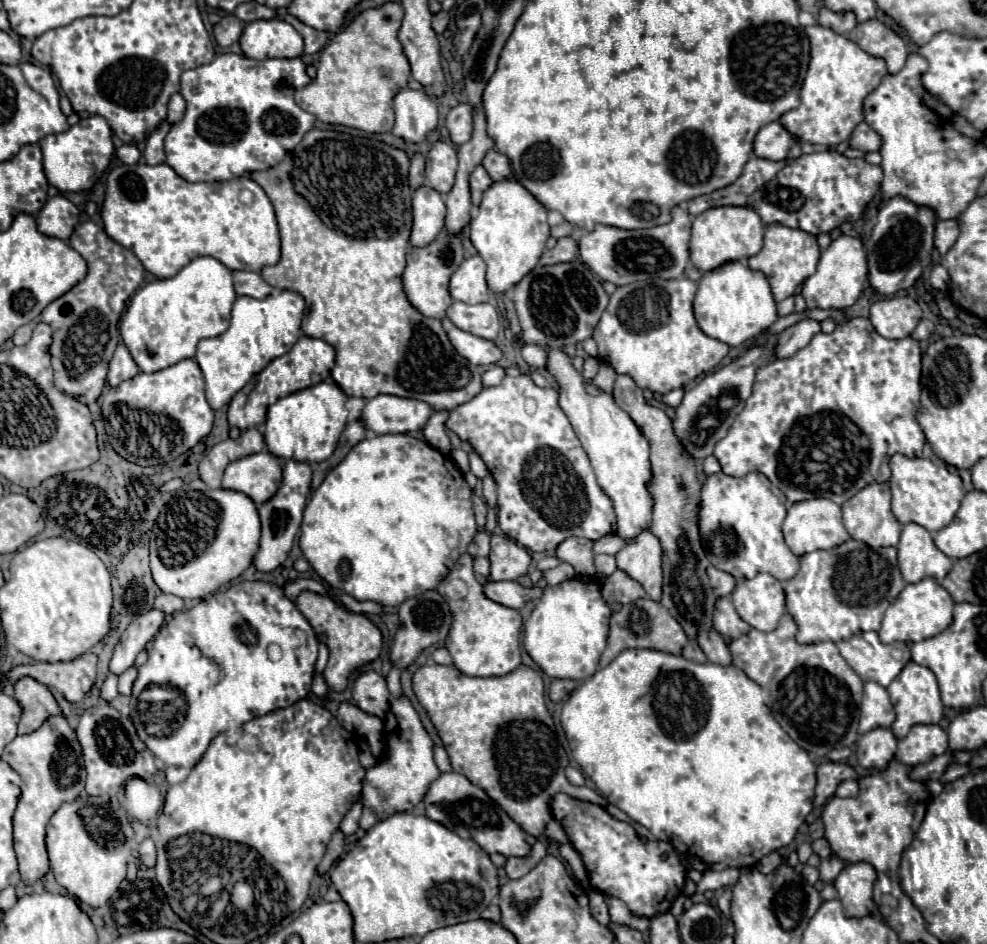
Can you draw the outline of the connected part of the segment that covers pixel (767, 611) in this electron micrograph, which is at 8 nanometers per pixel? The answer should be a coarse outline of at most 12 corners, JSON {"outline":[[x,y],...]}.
{"outline":[[770,574],[740,580],[732,602],[740,618],[774,630],[786,610]]}

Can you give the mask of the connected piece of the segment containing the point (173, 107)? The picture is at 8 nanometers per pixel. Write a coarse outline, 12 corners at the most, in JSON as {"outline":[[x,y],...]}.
{"outline":[[174,94],[168,104],[168,122],[178,124],[186,100]]}

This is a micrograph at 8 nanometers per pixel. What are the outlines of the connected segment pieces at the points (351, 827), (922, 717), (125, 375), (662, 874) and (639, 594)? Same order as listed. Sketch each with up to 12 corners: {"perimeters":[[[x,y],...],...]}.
{"perimeters":[[[356,804],[344,816],[340,830],[350,836],[358,830],[362,804]],[[910,660],[886,690],[892,732],[938,724],[944,714],[936,676]],[[118,344],[108,384],[118,386],[140,372],[128,348]],[[568,794],[550,810],[596,892],[634,916],[668,912],[686,868],[640,836]],[[616,570],[602,584],[610,604],[644,598],[644,588],[626,572]]]}

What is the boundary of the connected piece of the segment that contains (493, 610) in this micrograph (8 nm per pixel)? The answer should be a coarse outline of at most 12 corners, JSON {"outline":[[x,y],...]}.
{"outline":[[462,554],[438,584],[454,616],[444,640],[466,676],[522,664],[522,618],[484,596]]}

